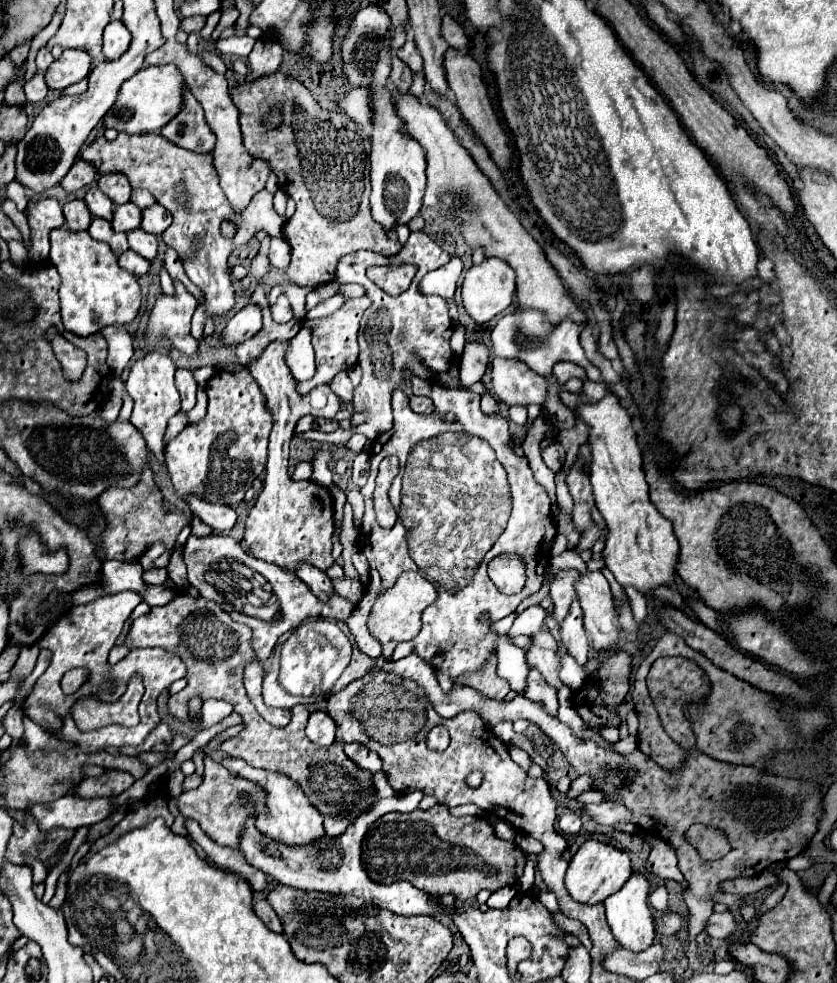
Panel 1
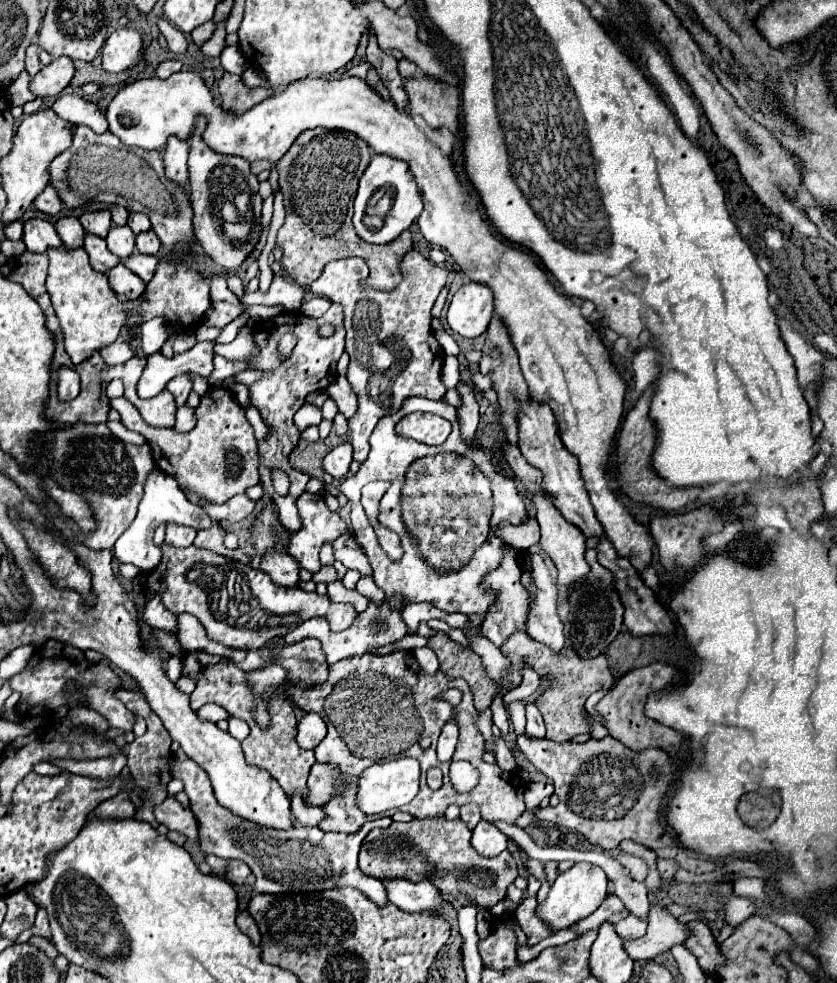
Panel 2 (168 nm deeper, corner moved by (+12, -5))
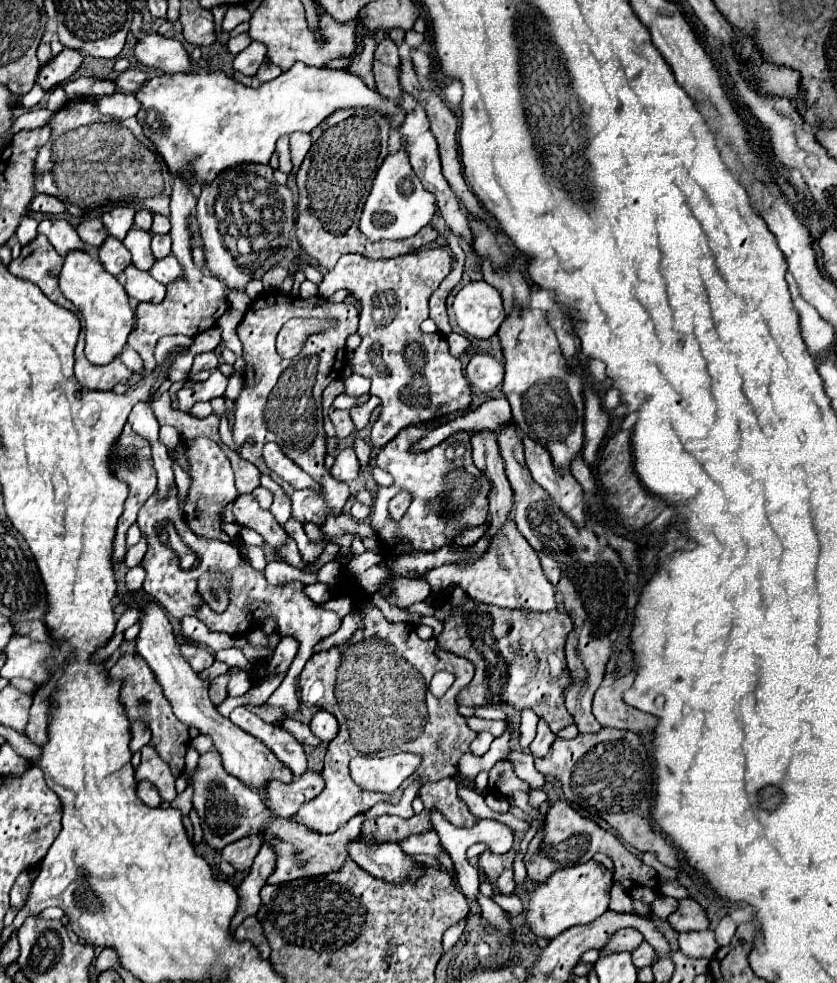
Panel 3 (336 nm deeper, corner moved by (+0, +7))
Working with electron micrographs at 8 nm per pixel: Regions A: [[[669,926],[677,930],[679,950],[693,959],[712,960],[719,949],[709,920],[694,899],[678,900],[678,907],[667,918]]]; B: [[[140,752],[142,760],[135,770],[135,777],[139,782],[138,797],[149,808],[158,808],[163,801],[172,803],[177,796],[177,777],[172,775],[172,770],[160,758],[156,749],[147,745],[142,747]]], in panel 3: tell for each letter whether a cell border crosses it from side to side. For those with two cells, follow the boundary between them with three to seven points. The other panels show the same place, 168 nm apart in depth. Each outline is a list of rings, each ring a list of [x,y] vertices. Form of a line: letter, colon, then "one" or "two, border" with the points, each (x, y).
A: two, border (708, 929), (681, 931), (679, 933)
B: two, border (139, 782), (142, 779), (147, 779), (153, 783), (162, 801)

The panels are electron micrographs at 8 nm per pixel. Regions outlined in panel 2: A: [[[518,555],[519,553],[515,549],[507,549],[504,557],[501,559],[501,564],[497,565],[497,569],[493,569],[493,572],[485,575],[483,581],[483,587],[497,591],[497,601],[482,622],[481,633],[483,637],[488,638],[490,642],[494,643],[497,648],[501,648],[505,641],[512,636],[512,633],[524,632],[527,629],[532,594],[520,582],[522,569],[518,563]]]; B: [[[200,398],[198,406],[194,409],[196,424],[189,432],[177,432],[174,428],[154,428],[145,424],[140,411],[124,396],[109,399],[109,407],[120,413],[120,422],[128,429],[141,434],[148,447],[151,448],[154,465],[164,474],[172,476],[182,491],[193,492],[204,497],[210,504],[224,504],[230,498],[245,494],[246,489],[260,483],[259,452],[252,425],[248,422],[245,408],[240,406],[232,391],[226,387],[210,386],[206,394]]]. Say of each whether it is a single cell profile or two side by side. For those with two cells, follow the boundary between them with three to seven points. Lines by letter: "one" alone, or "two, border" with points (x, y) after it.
A: one
B: one

